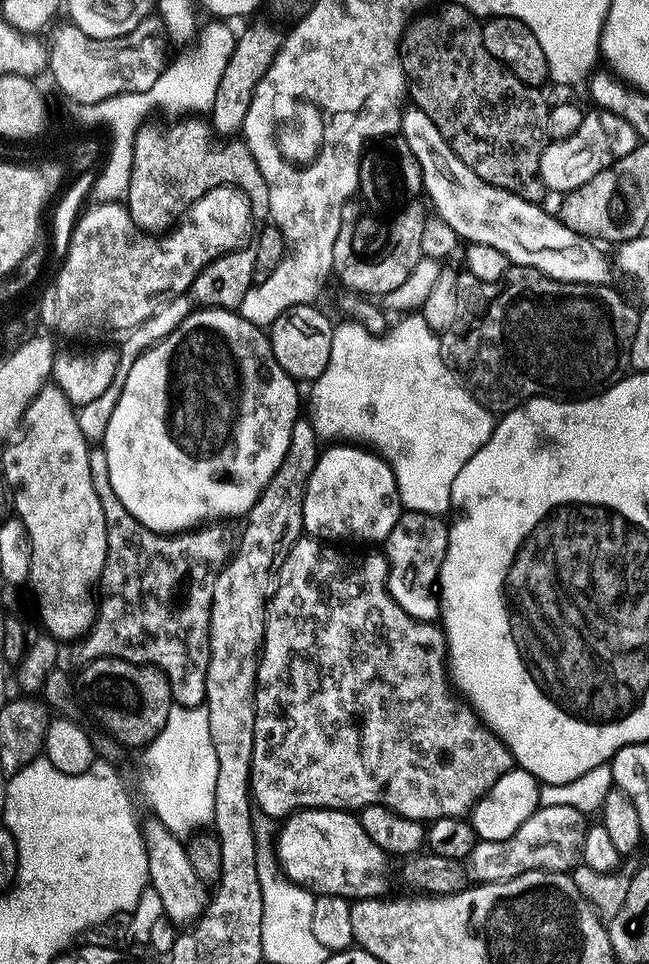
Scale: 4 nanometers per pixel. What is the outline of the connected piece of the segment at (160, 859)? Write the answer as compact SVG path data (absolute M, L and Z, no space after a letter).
M157 820L144 822L141 832L147 848L149 885L153 893L160 896L164 915L176 926L186 926L198 920L207 905L208 890L205 890L205 881L198 878L197 872L190 865L185 843L174 837L171 831Z

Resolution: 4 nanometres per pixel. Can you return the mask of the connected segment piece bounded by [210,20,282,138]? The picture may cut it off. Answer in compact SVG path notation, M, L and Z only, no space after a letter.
M264 20L250 25L245 32L241 31L237 35L234 54L230 54L230 62L226 62L226 71L218 82L218 91L214 94L214 106L210 113L210 123L221 136L232 138L243 129L250 102L254 102L254 90L258 82L262 82L266 70L270 70L281 43L282 32Z

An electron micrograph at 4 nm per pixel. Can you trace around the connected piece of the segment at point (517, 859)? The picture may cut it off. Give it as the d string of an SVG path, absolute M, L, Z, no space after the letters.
M540 806L510 838L477 842L466 861L467 875L477 884L497 884L527 872L571 873L580 860L585 827L585 813L572 806Z

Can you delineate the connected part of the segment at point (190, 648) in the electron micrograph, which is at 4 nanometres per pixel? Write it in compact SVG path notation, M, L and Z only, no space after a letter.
M89 447L88 457L90 458L90 478L94 478L94 491L98 493L98 498L102 502L102 514L106 514L106 526L108 527L108 549L106 550L106 562L104 569L100 575L98 592L105 596L105 600L99 601L96 610L96 621L84 637L75 641L71 645L72 648L67 649L66 656L76 663L76 666L89 664L92 660L98 660L102 656L110 658L118 658L125 660L131 664L142 664L150 668L155 668L165 680L168 681L169 688L172 689L172 698L177 705L182 707L198 708L203 705L204 695L206 694L206 666L210 662L210 646L208 645L208 627L210 626L210 606L212 605L212 595L214 594L214 582L216 576L224 569L228 563L233 551L233 541L228 541L228 532L216 522L208 522L203 526L197 526L191 530L177 532L175 534L165 534L163 532L155 532L146 526L142 526L142 522L138 522L138 518L134 518L134 514L130 514L130 510L126 510L126 506L122 506L122 502L118 498L118 494L114 494L114 486L110 486L110 466L106 466L106 454L103 447Z

